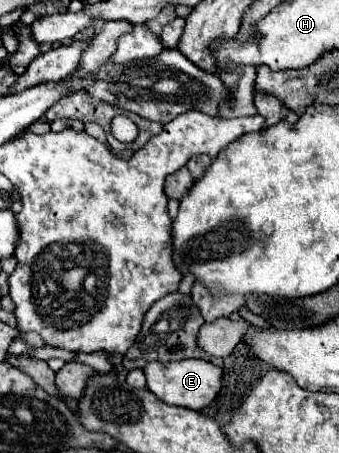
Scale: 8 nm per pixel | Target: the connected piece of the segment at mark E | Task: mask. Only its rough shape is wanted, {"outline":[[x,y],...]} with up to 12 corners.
{"outline":[[204,359],[148,363],[148,389],[168,405],[202,409],[222,369]]}

